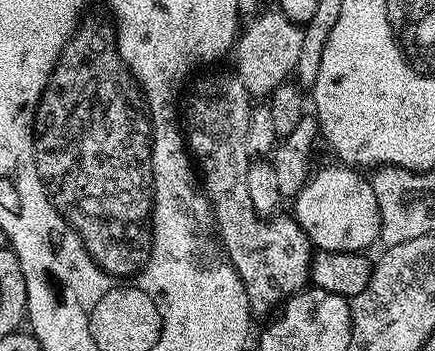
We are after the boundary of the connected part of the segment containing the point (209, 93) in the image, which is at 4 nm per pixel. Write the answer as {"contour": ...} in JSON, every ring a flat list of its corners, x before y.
{"contour":[[234,72,215,73,197,82,187,109,185,105,185,144,197,162,215,214,215,229,222,252,237,271,241,283,245,283,252,314,256,318,266,318,294,293,308,288,313,246,294,216,275,215,264,219,253,207,247,182,247,132,252,108,251,92]]}

